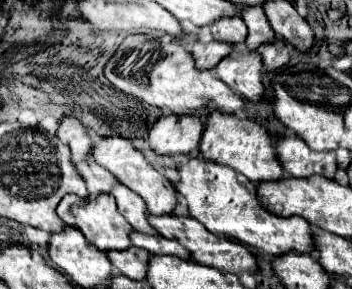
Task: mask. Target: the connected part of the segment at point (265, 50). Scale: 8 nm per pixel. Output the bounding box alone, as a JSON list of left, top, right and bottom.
[257,38,289,72]

